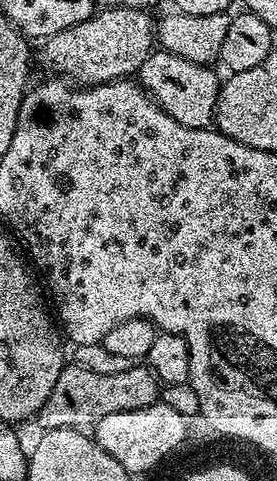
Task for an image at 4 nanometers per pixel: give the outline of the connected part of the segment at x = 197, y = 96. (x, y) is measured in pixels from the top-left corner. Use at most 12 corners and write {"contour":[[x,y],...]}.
{"contour":[[157,48],[139,82],[167,116],[203,130],[222,79]]}

